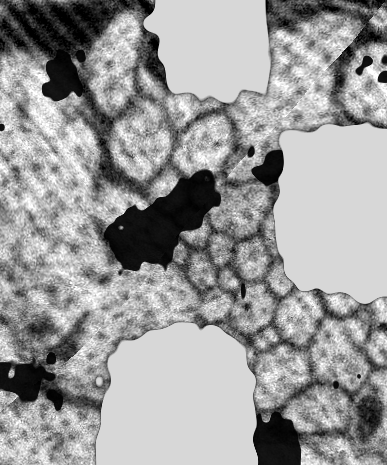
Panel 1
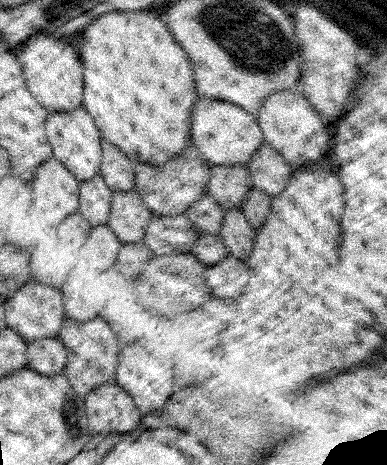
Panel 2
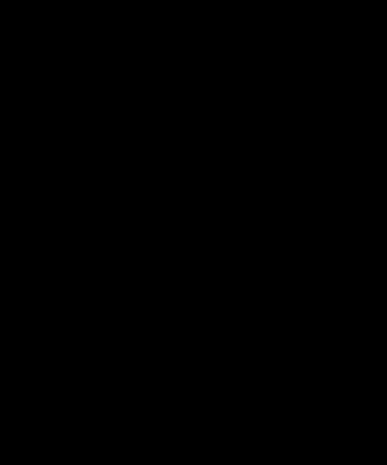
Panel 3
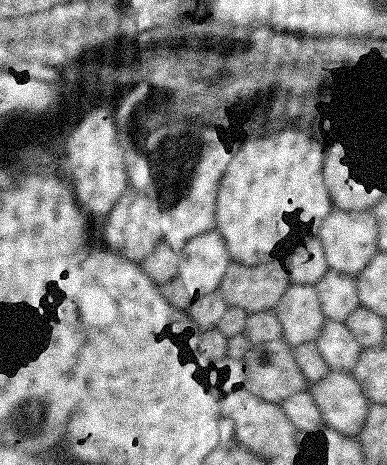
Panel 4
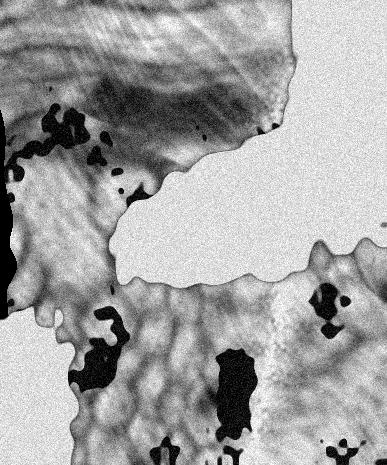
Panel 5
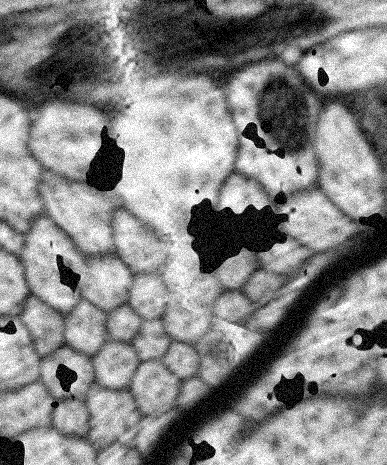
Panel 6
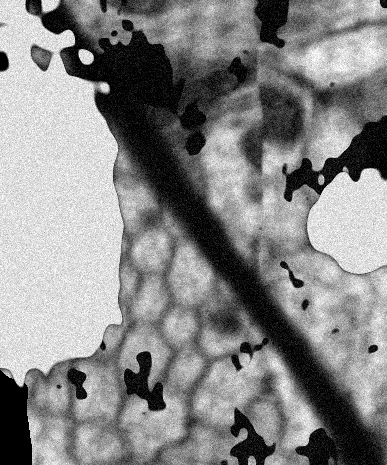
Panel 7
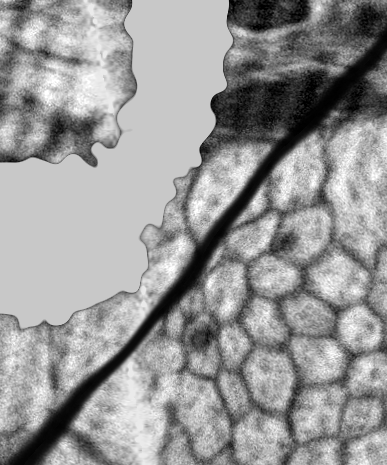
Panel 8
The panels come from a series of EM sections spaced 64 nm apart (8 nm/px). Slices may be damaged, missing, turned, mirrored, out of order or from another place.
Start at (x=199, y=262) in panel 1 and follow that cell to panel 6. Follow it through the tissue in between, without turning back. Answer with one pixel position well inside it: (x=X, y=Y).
(x=231, y=309)

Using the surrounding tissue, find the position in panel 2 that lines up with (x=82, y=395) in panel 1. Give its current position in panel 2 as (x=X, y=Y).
(x=344, y=357)

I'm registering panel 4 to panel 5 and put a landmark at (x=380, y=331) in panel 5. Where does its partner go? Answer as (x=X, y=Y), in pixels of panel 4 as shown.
(x=123, y=261)

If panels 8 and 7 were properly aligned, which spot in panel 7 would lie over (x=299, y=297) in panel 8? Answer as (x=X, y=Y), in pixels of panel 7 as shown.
(x=127, y=272)

